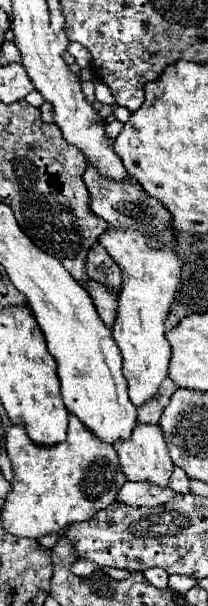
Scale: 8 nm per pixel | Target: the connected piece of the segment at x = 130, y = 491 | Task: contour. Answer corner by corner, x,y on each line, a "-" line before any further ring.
126,483
118,493
118,501
128,503
132,507
140,507
140,505
156,507
168,503
170,499
174,499
174,495
178,493
170,487
162,489
162,487
154,487
154,483

